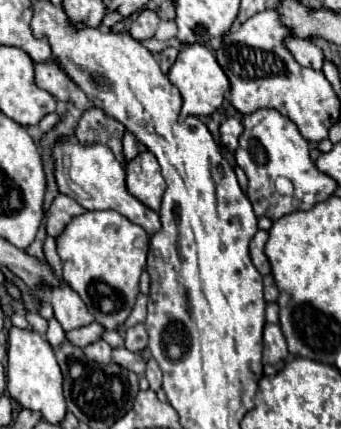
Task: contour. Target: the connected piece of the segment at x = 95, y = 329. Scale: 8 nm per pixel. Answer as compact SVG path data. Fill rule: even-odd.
M93 322L89 326L83 326L83 328L67 332L67 340L71 340L73 344L77 344L77 346L83 348L85 344L93 344L93 342L101 340L103 332L105 332L105 328L101 328L101 324L97 324L97 322Z

